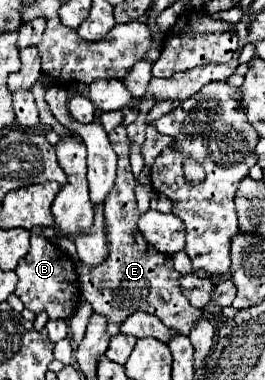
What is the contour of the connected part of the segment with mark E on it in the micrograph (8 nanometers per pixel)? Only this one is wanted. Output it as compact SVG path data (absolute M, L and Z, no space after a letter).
M115 127L109 133L109 141L119 157L115 185L105 199L105 233L109 235L109 255L105 257L105 263L101 263L101 267L85 267L85 263L79 265L83 299L93 305L93 311L103 311L103 315L109 319L109 335L117 335L121 323L135 311L153 313L163 319L165 325L177 327L181 335L189 335L193 323L201 319L201 309L195 309L181 293L181 275L175 271L171 255L161 255L139 233L137 222L140 211L135 201L135 177L129 165L129 139L125 127Z

